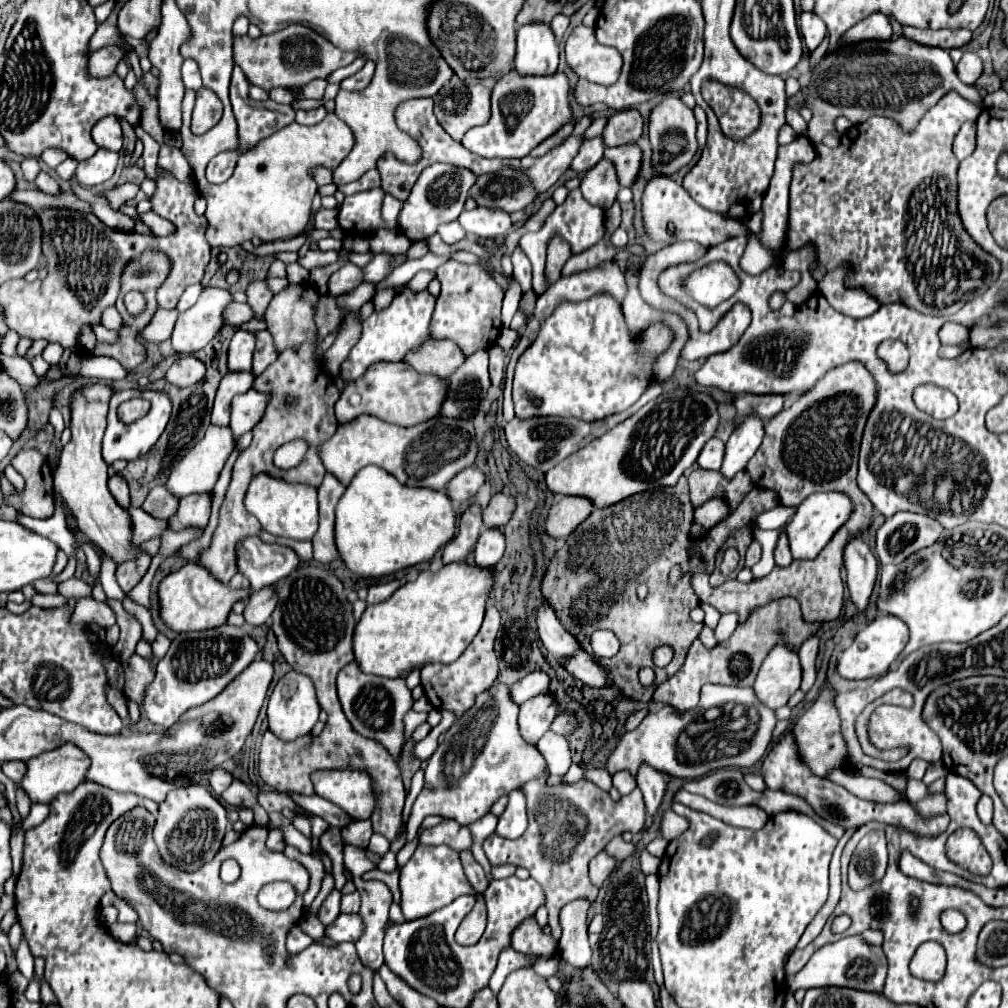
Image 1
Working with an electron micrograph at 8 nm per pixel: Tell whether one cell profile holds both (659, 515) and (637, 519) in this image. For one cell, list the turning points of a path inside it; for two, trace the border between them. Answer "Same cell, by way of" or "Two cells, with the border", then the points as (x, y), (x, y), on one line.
Same cell, by way of (648, 520)

